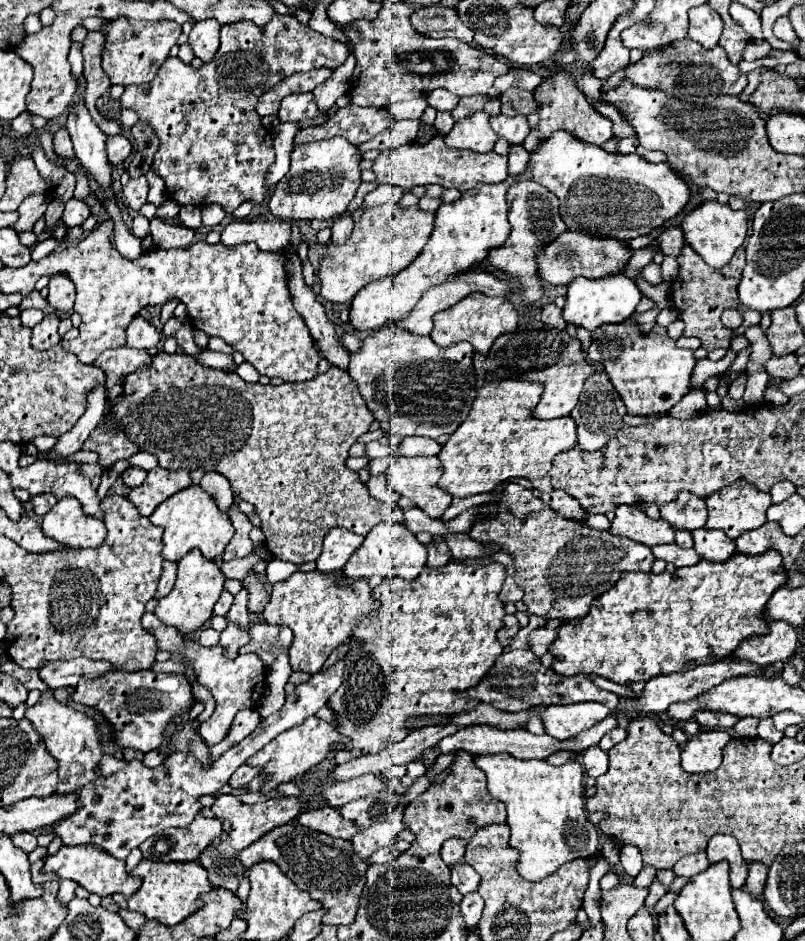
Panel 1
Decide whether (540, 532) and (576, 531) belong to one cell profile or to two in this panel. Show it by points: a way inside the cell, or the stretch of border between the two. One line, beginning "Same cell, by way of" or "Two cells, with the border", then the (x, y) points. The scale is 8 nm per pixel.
Same cell, by way of (571, 532)

